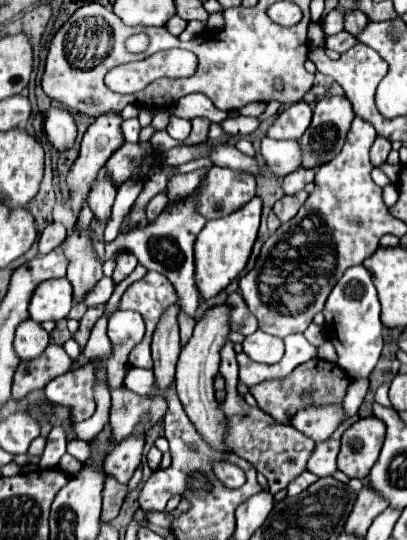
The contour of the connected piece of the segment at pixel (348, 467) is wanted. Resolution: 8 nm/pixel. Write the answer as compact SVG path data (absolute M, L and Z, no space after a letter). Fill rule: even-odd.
M375 416L357 420L345 430L341 438L341 452L337 456L337 468L349 478L365 480L369 470L379 458L385 440L385 426Z

